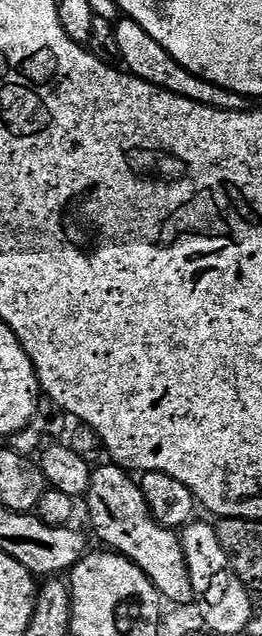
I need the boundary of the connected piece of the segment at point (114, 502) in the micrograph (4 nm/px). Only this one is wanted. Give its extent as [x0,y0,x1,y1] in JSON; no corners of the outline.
[84,464,195,604]

